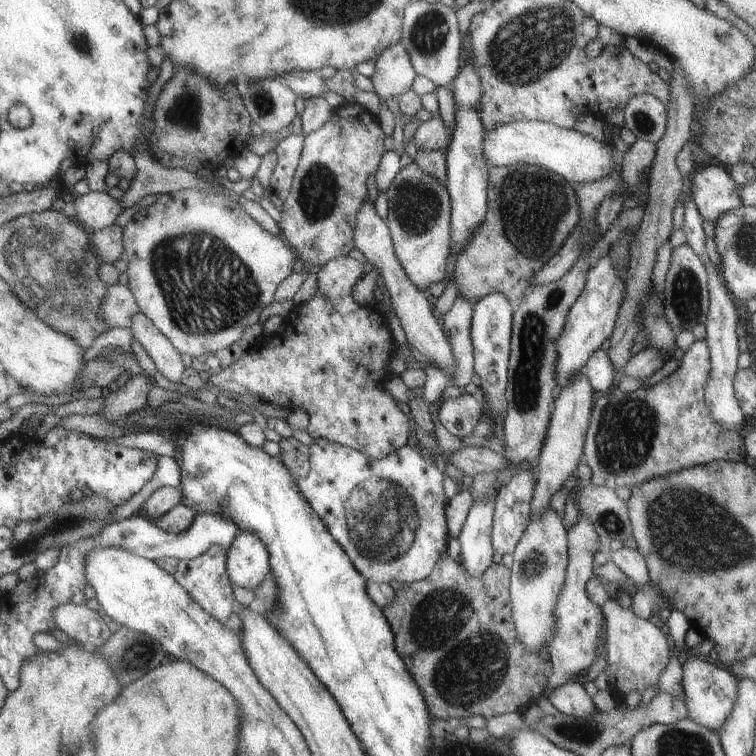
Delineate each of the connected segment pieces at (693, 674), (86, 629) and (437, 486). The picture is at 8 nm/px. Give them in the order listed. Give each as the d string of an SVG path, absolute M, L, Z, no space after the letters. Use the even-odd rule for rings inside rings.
M687 655L687 661L683 664L683 689L687 717L696 721L696 724L719 734L735 707L739 680L739 677L728 672L727 668L719 663L710 664L699 657Z
M66 603L53 612L55 623L67 636L96 650L111 638L108 619L86 605Z
M313 439L308 447L311 471L306 478L298 480L298 485L364 578L399 586L430 576L435 564L446 553L450 540L446 508L452 500L448 498L448 472L444 464L416 442L408 442L381 459L373 459L367 453L326 439Z

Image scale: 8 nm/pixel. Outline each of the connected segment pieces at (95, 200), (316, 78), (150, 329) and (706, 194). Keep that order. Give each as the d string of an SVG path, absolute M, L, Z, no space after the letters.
M89 191L75 200L76 220L93 231L114 226L114 220L123 210L121 199L114 199L108 192Z
M298 69L283 72L278 79L291 88L298 97L305 100L312 97L324 97L329 88L318 71L299 71Z
M142 312L132 317L130 327L133 338L144 347L158 372L173 382L180 382L184 364L180 353L169 338Z
M710 161L696 167L688 179L687 190L702 213L703 220L715 222L723 212L743 204L739 187L722 165Z

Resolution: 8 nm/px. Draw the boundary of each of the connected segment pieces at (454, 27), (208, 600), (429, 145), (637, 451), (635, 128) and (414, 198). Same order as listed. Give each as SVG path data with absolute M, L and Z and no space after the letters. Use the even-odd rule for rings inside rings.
M414 1L404 10L402 41L406 45L412 66L417 74L430 78L438 87L452 83L461 69L461 33L458 29L456 10L443 2Z
M212 546L203 555L188 560L182 559L173 575L191 593L191 597L221 623L226 623L230 614L235 611L237 602L227 573L227 549L223 546Z
M440 115L433 116L430 120L420 123L412 140L420 151L440 149L446 151L452 140L451 130Z
M706 340L695 341L685 352L677 370L662 381L649 387L640 387L633 392L620 391L615 385L596 400L592 411L591 427L588 428L587 446L584 447L584 462L592 469L590 482L593 485L627 486L634 488L673 472L705 465L715 460L742 461L742 438L735 431L724 428L711 415L706 399L706 386L711 374L710 346Z
M640 93L623 108L625 127L637 140L657 144L667 132L668 108L657 96Z
M416 163L401 168L387 190L391 230L399 263L408 278L424 292L427 286L444 280L451 252L451 195L447 185L424 172Z

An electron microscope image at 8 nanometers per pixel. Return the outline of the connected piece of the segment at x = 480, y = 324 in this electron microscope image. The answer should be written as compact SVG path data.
M493 293L483 296L473 304L473 317L471 322L471 339L474 349L474 370L480 376L479 390L485 395L485 416L482 414L481 422L491 425L491 434L488 438L496 436L503 440L505 437L505 418L507 408L507 375L510 373L511 332L514 330L514 313L507 296L504 293Z

